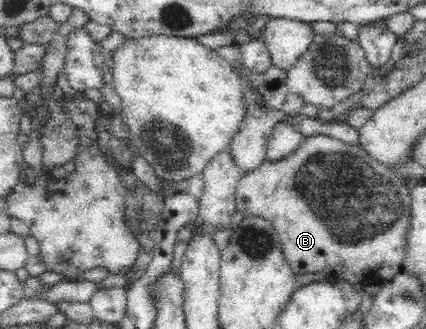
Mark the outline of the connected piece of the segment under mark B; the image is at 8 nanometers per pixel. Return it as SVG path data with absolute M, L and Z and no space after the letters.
M323 134L304 137L303 142L299 144L297 150L291 155L279 161L267 160L256 169L242 174L236 186L235 202L238 217L258 216L271 223L271 226L279 233L280 249L282 250L283 258L297 275L323 272L323 274L328 275L333 280L343 278L343 280L347 280L351 284L361 283L366 289L369 289L374 288L379 283L388 281L395 274L399 274L402 271L402 260L405 256L404 248L406 247L407 233L410 229L410 189L401 175L391 171L389 167L372 158L359 145L349 145L343 143L342 140Z

